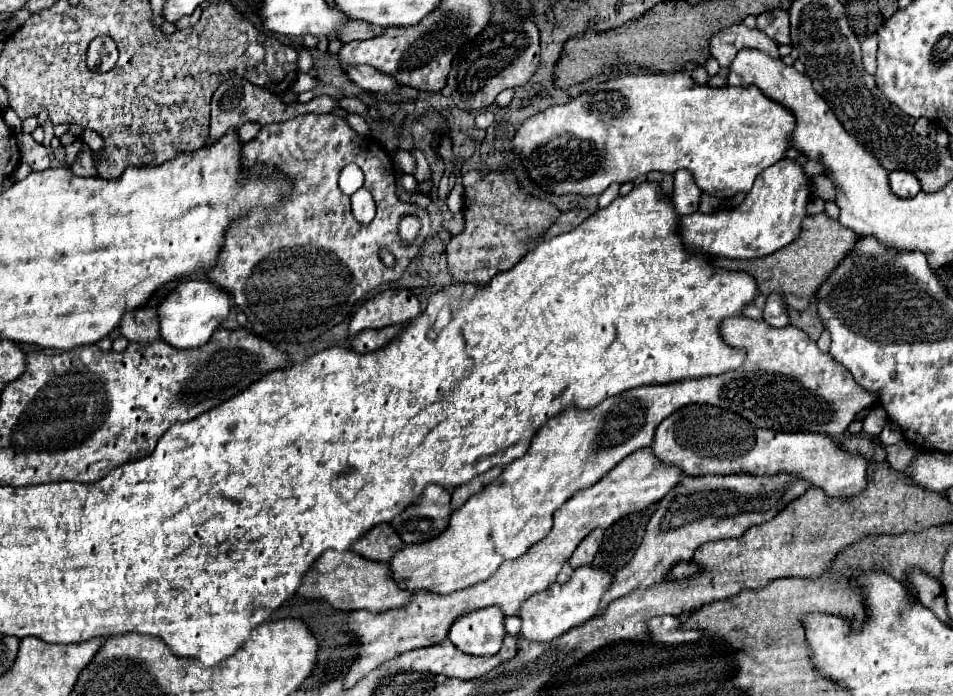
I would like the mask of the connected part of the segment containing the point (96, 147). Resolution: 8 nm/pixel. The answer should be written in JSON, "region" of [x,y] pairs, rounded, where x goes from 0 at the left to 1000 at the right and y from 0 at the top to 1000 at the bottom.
{"region":[[[88,187],[86,193],[84,193],[84,198],[94,210],[94,216],[99,218],[99,221],[103,221],[105,216],[107,216],[107,195],[103,193],[103,190],[99,190],[99,187]]]}

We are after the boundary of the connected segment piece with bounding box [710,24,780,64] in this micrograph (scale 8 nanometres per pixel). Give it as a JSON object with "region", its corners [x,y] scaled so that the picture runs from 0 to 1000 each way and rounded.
{"region":[[[770,34],[764,40],[753,43],[745,55],[745,78],[756,92],[766,92],[774,72],[779,69],[793,69],[806,80],[816,83],[816,63],[802,52],[797,43],[787,43],[781,34]]]}

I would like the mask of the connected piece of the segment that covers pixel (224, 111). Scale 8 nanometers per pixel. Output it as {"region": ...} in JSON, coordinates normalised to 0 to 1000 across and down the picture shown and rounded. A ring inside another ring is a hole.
{"region":[[[243,109],[243,112],[235,115],[222,138],[222,172],[220,172],[220,198],[218,198],[218,204],[225,201],[225,198],[231,198],[239,184],[250,184],[256,175],[271,175],[271,178],[298,175],[298,172],[304,172],[304,170],[308,170],[313,164],[319,164],[319,161],[329,161],[329,164],[347,162],[353,152],[365,158],[367,164],[378,164],[378,167],[384,164],[384,149],[380,149],[375,139],[360,139],[357,144],[352,144],[339,136],[331,139],[320,149],[312,147],[306,152],[300,152],[283,129],[279,129],[275,124],[267,124],[258,112]]]}

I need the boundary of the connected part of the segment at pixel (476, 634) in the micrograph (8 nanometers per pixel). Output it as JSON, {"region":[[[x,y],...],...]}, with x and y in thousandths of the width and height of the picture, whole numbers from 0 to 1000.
{"region":[[[523,871],[506,874],[481,888],[474,897],[470,917],[481,934],[489,940],[518,943],[531,914],[529,891],[531,882]]]}

